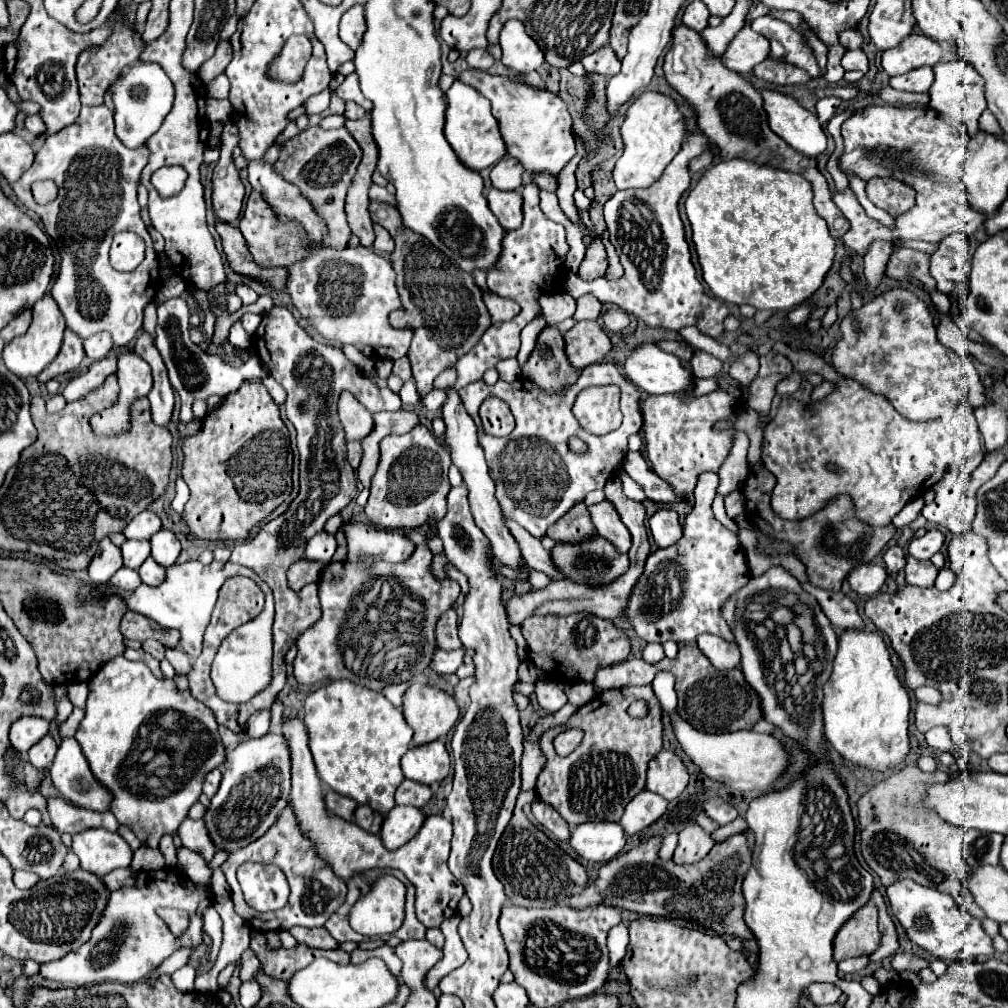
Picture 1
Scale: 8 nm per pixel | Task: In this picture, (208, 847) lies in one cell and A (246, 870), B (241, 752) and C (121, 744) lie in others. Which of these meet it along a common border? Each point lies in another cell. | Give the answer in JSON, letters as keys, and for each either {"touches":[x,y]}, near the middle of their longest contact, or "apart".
{"A":"apart","B":{"touches":[209,834]},"C":{"touches":[180,825]}}

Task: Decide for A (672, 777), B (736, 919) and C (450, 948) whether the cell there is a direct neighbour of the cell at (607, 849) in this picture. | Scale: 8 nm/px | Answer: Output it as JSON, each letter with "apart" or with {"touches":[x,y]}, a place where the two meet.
{"A":"apart","B":{"touches":[611,859]},"C":"apart"}

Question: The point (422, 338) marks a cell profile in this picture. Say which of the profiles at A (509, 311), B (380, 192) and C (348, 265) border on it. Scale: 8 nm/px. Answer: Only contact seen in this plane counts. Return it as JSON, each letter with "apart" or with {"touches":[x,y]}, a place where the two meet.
{"A":{"touches":[486,308]},"B":{"touches":[384,202]},"C":{"touches":[400,306]}}

